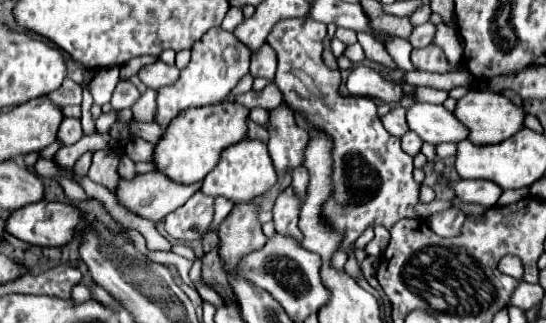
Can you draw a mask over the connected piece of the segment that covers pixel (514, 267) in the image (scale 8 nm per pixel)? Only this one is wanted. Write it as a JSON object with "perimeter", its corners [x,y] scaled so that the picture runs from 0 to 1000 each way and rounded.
{"perimeter":[[[929,789],[912,814],[916,842],[929,848],[947,867],[956,867],[960,848],[960,824],[954,805],[940,789]]]}

